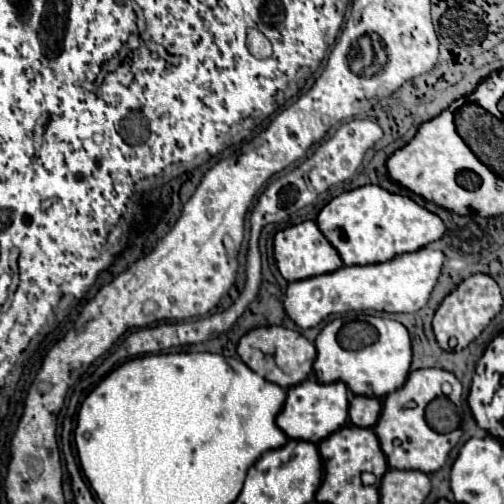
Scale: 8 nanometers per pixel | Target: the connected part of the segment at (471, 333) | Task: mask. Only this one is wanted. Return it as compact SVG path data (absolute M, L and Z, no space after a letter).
M474 274L466 280L462 280L458 284L458 288L442 300L440 308L434 314L432 326L434 326L434 334L436 334L438 344L446 350L448 340L454 336L458 340L456 350L464 350L474 338L478 338L482 334L482 330L492 322L492 318L500 310L502 310L502 294L500 294L498 284L490 276Z

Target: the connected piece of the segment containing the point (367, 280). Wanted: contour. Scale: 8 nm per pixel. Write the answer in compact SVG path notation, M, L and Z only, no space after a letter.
M420 248L416 252L402 254L382 264L366 266L344 266L330 274L312 276L306 280L292 282L286 292L284 308L286 314L304 330L318 326L332 314L348 310L378 310L378 312L416 312L426 306L430 292L442 272L446 256L440 250Z

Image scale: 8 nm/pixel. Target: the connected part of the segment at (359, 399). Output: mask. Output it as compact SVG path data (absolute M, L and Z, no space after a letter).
M354 396L350 400L350 422L356 426L372 428L374 422L378 422L378 414L382 410L380 398L366 398L366 396Z

